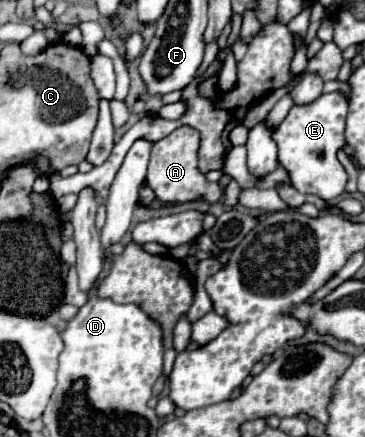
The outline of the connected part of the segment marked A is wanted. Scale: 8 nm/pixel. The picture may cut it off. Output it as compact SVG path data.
M179 127L165 139L153 143L147 181L155 191L157 199L167 203L187 203L199 195L203 195L207 203L219 203L223 199L223 189L219 187L219 183L209 183L205 175L197 169L197 151L199 151L199 131L191 127Z

